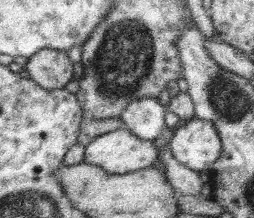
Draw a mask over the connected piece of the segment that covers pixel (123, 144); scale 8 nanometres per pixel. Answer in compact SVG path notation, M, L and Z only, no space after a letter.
M123 128L94 137L85 147L83 162L103 167L108 173L127 174L159 161L158 146Z

